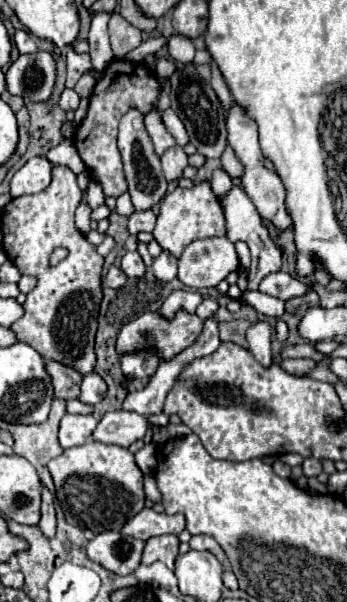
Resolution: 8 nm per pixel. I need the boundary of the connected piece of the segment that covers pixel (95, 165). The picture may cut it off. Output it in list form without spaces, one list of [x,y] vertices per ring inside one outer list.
[[[124,58],[112,60],[102,72],[102,78],[96,82],[94,92],[90,96],[88,114],[76,128],[72,142],[86,168],[90,170],[92,178],[104,188],[104,196],[118,198],[120,194],[128,192],[128,182],[124,180],[124,164],[118,150],[118,120],[124,112],[132,108],[136,108],[144,116],[152,112],[158,104],[160,90],[162,86],[158,82],[158,76],[144,62],[130,62]]]

